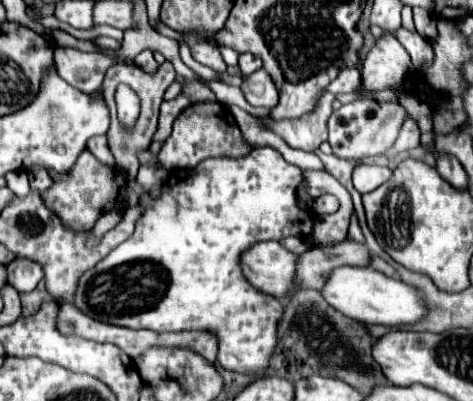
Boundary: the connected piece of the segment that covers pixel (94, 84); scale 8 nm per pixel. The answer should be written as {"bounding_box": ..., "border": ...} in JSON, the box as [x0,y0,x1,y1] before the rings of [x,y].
{"bounding_box":[54,47,124,93],"border":[[[56,47],[54,63],[58,73],[76,89],[84,93],[94,93],[100,89],[106,71],[112,65],[124,63],[124,57],[110,57],[106,53],[86,53],[72,47]]]}

